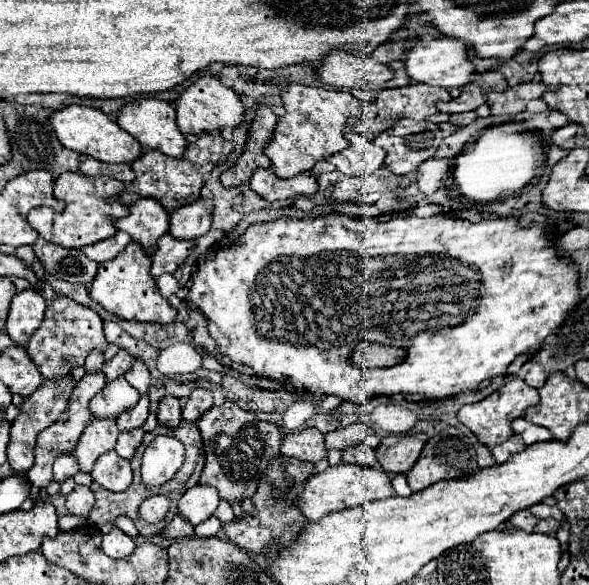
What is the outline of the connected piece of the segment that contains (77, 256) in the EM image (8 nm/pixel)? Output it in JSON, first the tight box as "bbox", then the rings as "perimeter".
{"bbox":[34,239,98,287],"perimeter":[[[38,239],[34,243],[34,253],[44,263],[46,273],[56,275],[64,281],[82,283],[84,287],[90,287],[92,279],[96,277],[98,263],[88,259],[80,249],[66,249],[48,243],[46,239]]]}

